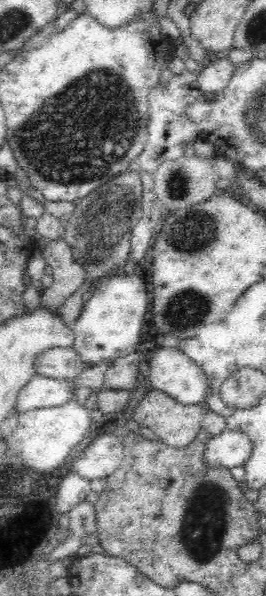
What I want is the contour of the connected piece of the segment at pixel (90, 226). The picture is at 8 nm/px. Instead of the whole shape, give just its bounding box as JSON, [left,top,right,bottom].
[57,169,142,327]

